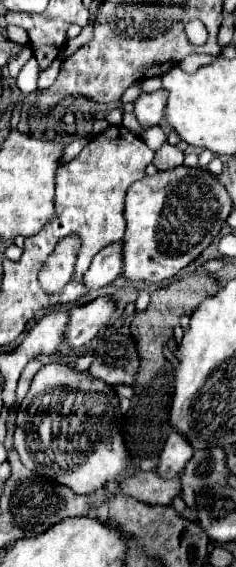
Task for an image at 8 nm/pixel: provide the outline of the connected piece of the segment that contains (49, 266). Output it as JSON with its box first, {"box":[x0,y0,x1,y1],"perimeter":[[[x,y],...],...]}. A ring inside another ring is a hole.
{"box":[39,234,81,292],"perimeter":[[[75,234],[59,240],[59,244],[55,246],[55,250],[51,252],[45,266],[39,272],[39,282],[47,292],[57,292],[71,280],[79,248],[81,238]]]}

